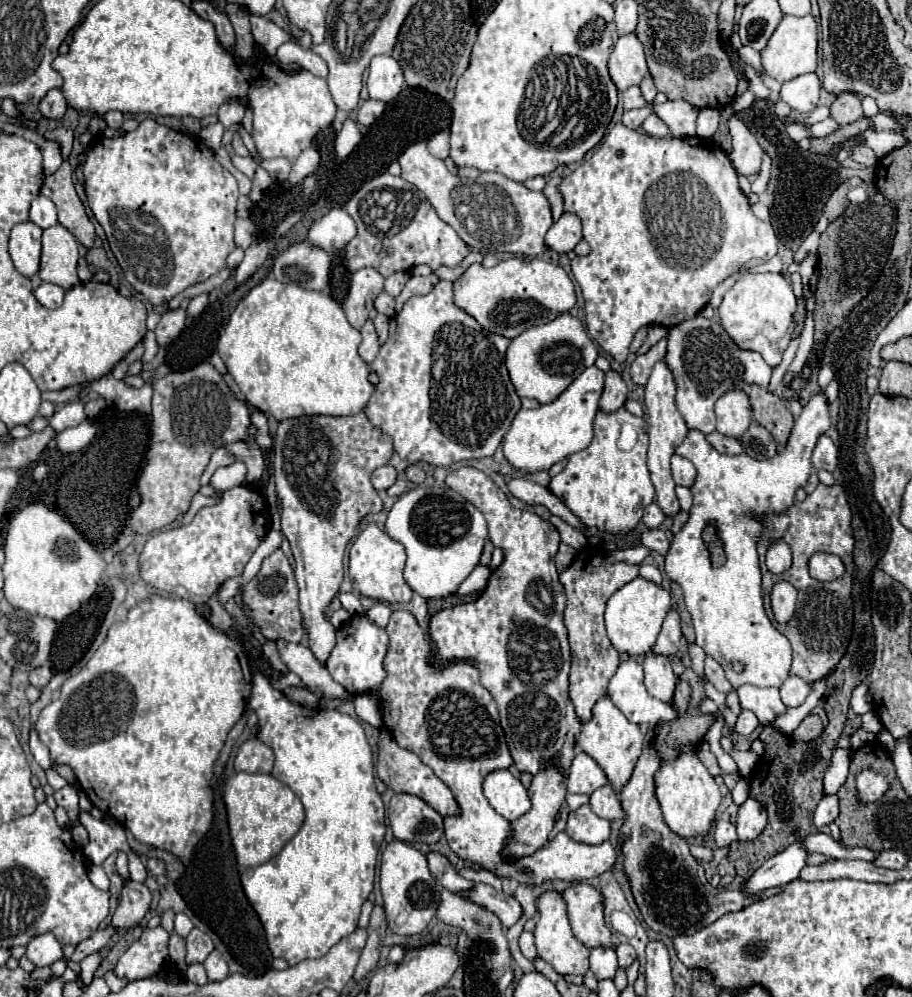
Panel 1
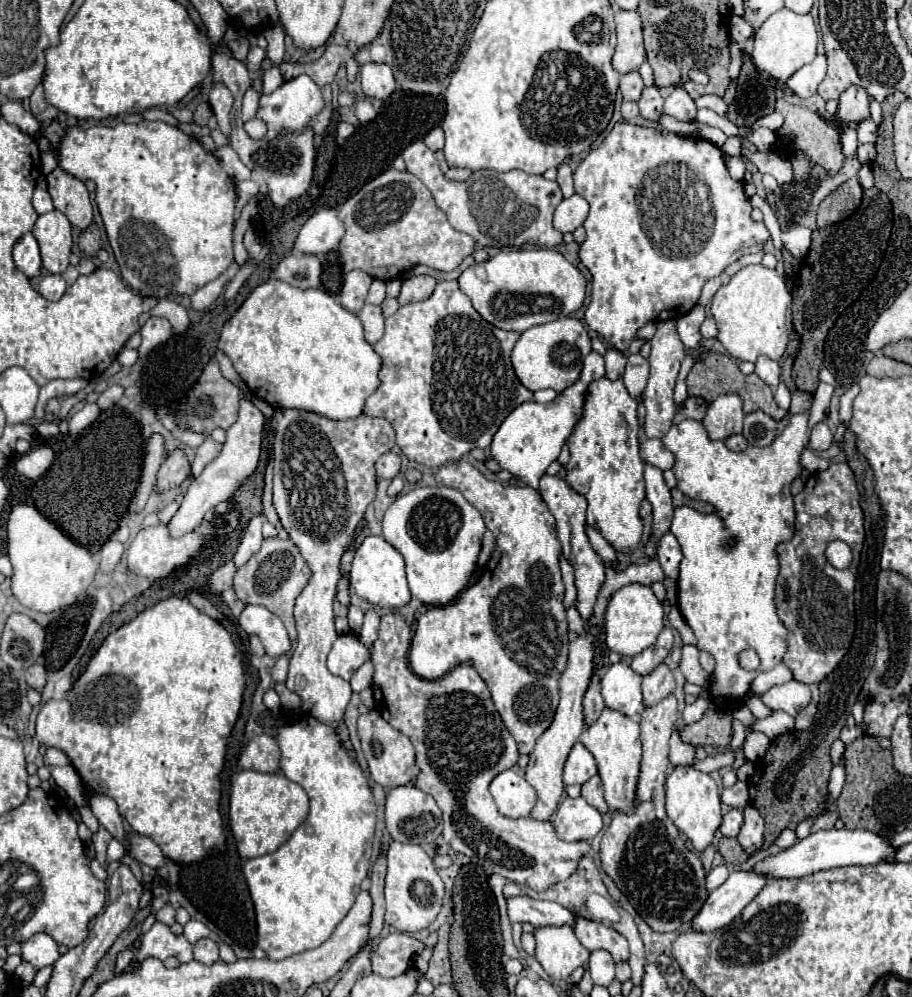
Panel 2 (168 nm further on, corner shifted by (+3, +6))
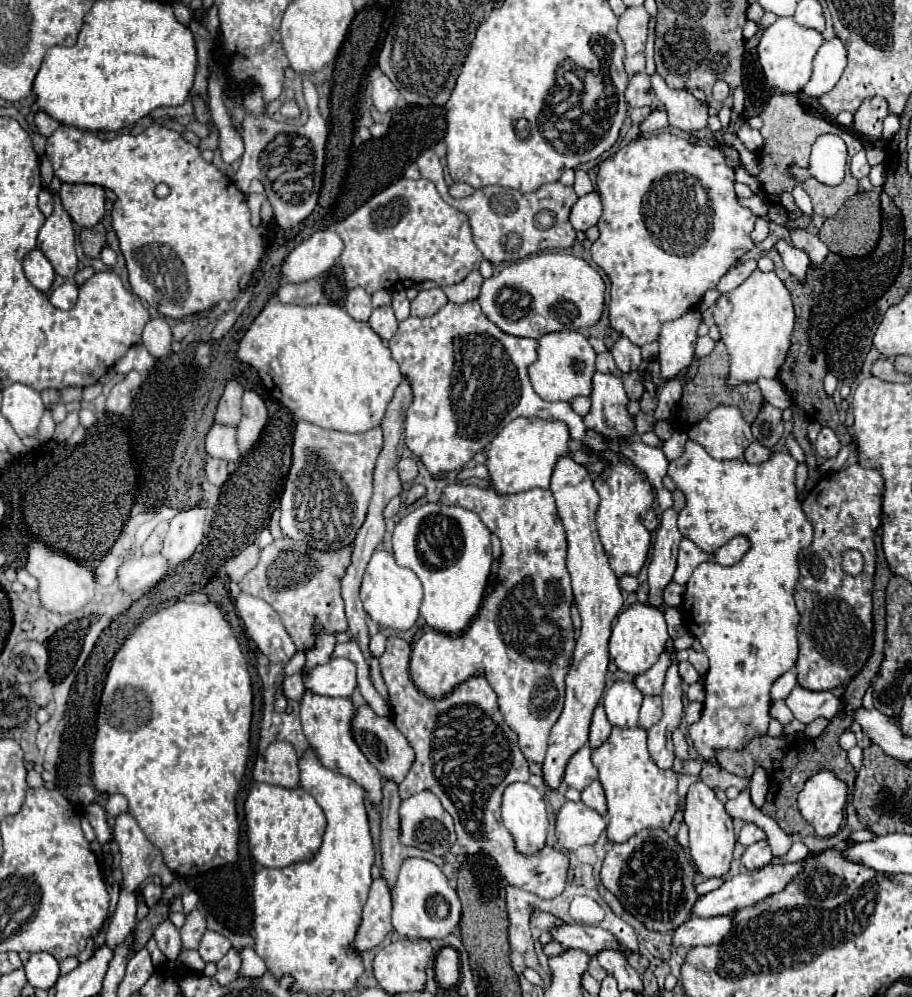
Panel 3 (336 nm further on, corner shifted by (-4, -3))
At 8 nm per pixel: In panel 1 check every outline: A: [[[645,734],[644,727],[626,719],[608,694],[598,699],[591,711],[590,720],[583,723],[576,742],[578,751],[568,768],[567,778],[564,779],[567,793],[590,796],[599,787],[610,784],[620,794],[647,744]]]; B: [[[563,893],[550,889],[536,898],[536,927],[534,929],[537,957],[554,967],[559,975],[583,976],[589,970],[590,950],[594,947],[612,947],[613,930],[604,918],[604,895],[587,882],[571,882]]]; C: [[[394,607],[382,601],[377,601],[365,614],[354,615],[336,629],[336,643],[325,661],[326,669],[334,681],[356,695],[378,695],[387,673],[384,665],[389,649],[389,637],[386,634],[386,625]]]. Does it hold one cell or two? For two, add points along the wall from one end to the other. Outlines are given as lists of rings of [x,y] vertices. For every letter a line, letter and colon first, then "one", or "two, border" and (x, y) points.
A: two, border (578, 751), (585, 752), (601, 768), (609, 783)
B: two, border (562, 893), (561, 895), (567, 906), (567, 916), (571, 931), (589, 950)
C: two, border (366, 614), (371, 621), (385, 627)

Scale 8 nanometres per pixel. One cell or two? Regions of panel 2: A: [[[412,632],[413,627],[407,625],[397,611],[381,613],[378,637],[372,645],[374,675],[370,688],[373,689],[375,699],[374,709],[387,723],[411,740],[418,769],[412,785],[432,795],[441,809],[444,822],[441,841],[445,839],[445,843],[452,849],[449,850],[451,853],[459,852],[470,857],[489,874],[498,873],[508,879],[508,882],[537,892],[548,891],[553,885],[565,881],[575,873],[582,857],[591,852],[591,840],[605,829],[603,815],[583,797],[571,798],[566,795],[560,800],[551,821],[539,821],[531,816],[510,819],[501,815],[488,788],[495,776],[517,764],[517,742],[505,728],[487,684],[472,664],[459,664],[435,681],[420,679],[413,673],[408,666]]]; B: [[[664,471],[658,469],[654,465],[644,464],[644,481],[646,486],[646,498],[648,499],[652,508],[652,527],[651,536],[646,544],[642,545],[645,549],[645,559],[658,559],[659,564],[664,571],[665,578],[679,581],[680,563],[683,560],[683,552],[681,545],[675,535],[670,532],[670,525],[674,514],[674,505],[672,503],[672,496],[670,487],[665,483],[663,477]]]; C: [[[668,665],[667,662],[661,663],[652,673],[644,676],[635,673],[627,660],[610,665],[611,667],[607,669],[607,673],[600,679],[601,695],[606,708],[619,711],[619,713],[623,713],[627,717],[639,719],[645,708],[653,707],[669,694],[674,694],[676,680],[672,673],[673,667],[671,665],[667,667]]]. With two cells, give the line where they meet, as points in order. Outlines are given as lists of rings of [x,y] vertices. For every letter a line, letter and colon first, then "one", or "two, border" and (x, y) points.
A: two, border (551, 821), (554, 832), (563, 840), (586, 840), (589, 842)
B: two, border (669, 532), (666, 532), (658, 540), (655, 553), (658, 558)
C: two, border (642, 676), (640, 690), (642, 703), (646, 707)

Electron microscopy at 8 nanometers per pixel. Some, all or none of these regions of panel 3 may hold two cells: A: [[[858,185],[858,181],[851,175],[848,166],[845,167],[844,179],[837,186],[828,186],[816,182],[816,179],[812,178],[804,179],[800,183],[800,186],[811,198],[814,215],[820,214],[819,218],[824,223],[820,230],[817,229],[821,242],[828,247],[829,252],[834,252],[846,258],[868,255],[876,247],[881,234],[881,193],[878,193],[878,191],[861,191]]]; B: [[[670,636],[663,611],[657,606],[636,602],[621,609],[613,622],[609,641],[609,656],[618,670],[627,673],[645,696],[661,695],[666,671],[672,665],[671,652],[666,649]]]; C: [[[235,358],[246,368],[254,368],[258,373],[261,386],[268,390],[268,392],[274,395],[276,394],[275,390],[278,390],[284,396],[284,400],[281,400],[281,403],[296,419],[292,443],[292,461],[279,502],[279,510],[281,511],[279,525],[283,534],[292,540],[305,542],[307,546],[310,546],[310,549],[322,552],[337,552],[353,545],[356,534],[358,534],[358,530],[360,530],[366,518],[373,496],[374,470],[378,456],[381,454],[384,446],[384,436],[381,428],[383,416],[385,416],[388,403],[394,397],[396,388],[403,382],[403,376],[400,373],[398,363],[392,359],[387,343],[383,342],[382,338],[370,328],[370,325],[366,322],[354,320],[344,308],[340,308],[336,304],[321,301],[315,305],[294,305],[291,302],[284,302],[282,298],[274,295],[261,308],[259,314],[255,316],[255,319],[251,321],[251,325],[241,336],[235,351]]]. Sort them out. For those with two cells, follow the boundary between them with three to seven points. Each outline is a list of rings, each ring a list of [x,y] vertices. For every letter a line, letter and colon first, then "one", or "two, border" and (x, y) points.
A: two, border (859, 191), (852, 195), (832, 215), (821, 218)
B: two, border (666, 649), (651, 666), (632, 677)
C: two, border (296, 421), (310, 421), (328, 429), (347, 432), (366, 431), (380, 425)

